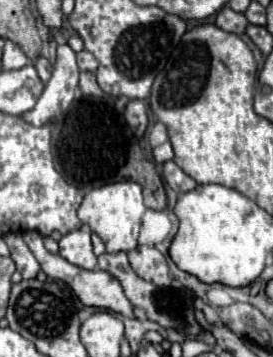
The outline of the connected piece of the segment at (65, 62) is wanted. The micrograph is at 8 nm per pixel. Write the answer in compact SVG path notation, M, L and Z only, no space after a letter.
M59 43L53 75L45 85L37 105L31 111L23 113L21 119L37 127L49 123L49 119L61 115L71 105L77 83L79 83L79 67L75 61L75 51L67 43Z

